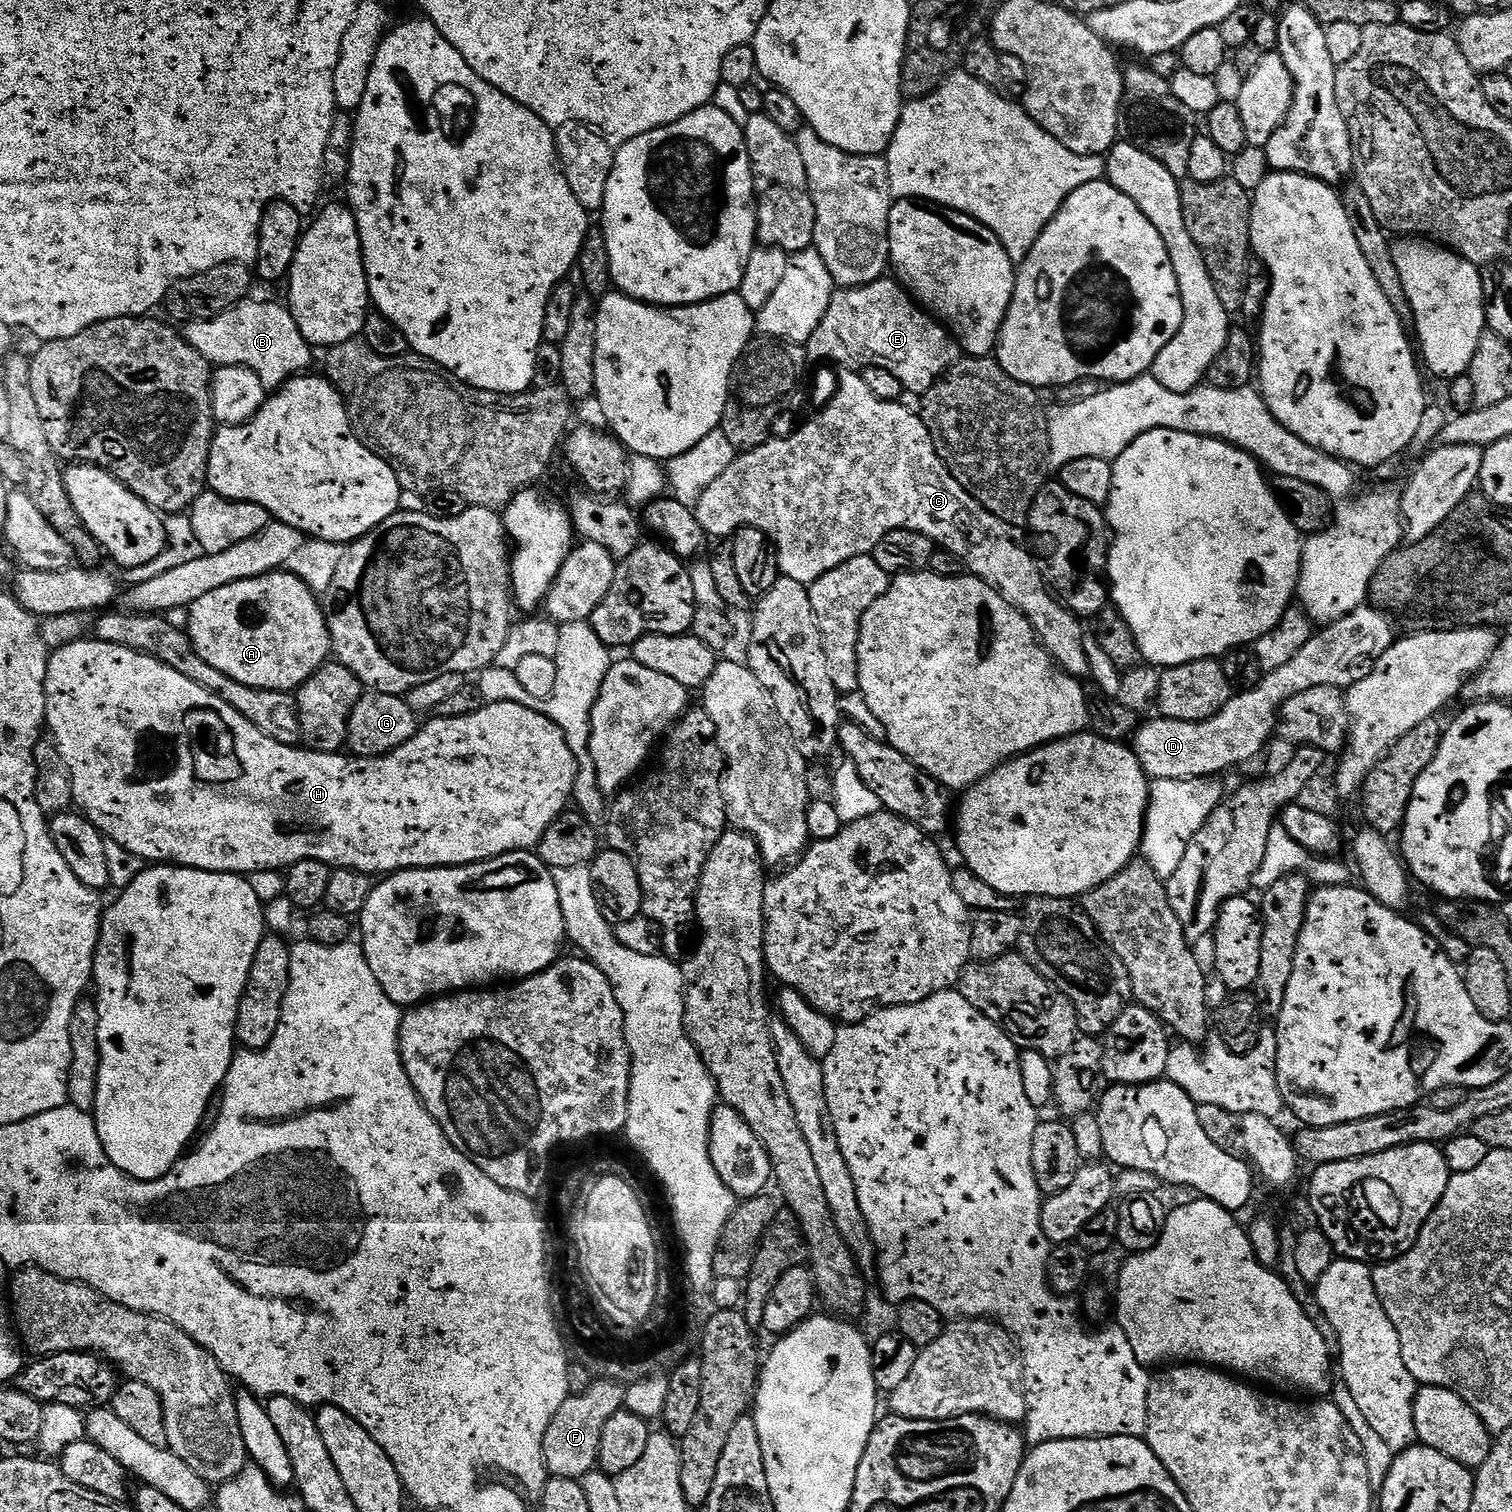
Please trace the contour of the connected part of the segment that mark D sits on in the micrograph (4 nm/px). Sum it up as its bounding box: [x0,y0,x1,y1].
[1130,606,1398,780]

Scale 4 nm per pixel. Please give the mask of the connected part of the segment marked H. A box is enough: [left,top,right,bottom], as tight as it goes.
[44,638,578,874]

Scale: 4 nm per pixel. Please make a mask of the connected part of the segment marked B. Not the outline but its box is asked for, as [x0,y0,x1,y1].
[186,298,313,389]

